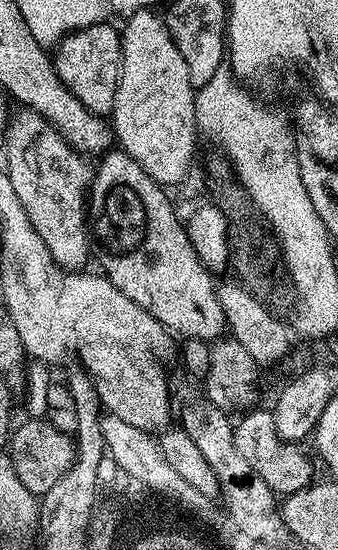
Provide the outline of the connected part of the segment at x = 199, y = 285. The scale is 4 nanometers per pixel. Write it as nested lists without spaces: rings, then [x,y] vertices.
[[[121,151],[101,154],[102,161],[92,173],[88,194],[88,228],[96,246],[96,261],[102,264],[101,272],[132,303],[144,307],[171,334],[179,338],[200,339],[211,343],[227,332],[225,315],[222,314],[216,277],[198,257],[186,233],[183,218],[178,218],[174,205],[165,188],[158,184],[136,159]]]

